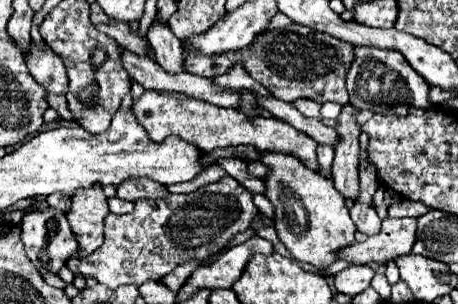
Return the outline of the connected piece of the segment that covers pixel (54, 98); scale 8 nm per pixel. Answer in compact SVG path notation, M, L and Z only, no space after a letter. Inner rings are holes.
M29 44L29 50L25 54L25 64L29 68L29 74L41 82L41 86L47 88L47 102L63 120L75 120L75 116L69 112L65 102L65 88L67 88L67 76L65 66L61 64L61 58L49 48L49 46L35 46Z

